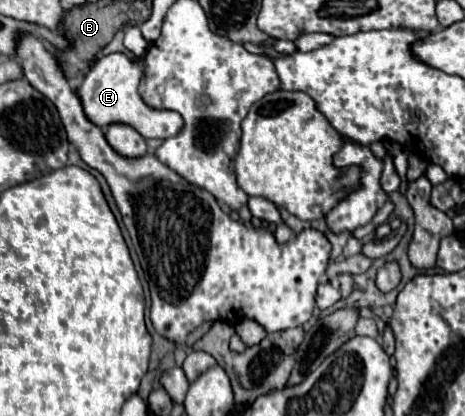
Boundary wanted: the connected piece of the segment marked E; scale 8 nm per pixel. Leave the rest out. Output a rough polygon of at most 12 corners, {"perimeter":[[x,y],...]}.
{"perimeter":[[123,53],[91,63],[75,89],[97,127],[145,139],[177,135],[183,119],[137,93],[143,63]]}

